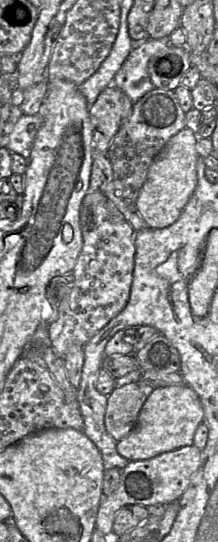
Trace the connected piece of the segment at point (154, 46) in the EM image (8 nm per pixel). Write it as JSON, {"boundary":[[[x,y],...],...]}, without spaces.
{"boundary":[[[147,38],[131,50],[116,73],[113,85],[121,89],[134,103],[155,89],[148,73],[149,60],[170,45],[170,38]]]}

